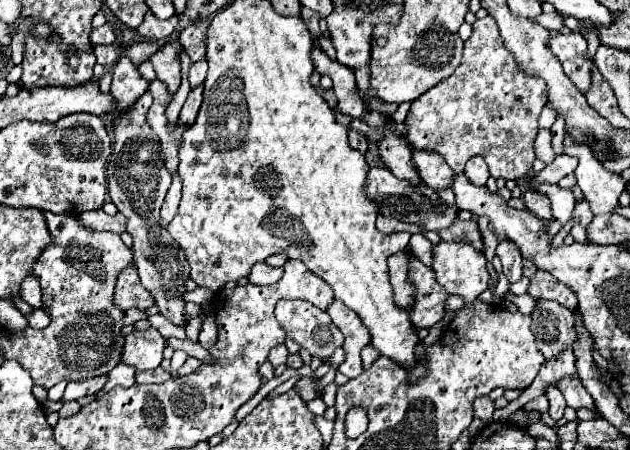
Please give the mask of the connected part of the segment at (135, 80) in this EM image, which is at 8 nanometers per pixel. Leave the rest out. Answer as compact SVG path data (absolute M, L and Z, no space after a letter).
M123 56L123 60L117 60L117 64L113 66L113 84L111 84L111 94L117 100L117 108L115 114L125 112L145 90L147 90L149 82L139 74L137 66L131 64L131 60L127 60Z

